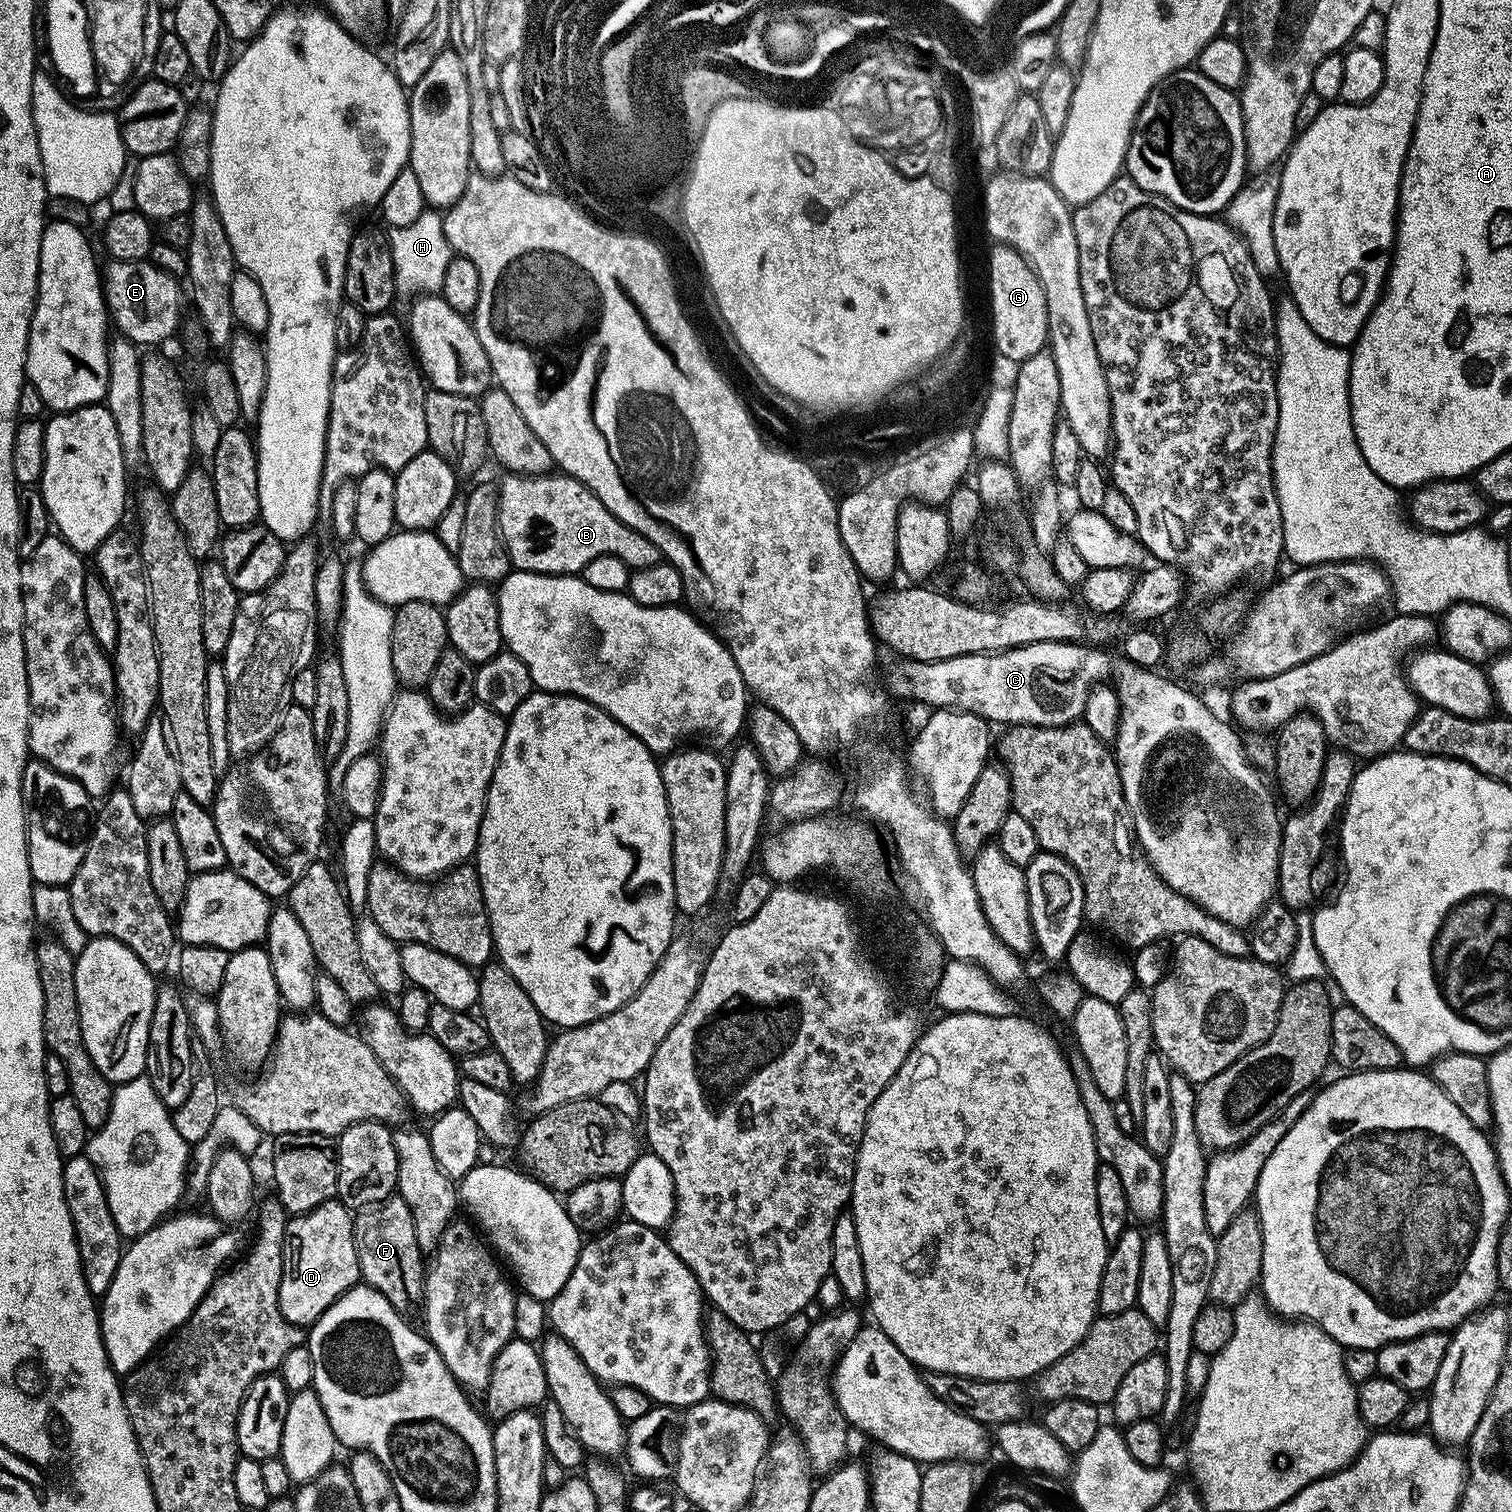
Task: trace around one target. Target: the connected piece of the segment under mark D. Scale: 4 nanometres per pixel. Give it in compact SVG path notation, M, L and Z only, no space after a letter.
M333 1198L305 1216L289 1219L284 1235L284 1273L278 1298L282 1314L292 1324L315 1324L339 1296L357 1287L361 1275L353 1217L339 1199Z

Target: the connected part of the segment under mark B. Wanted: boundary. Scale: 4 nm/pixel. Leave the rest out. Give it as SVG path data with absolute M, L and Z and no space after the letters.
M504 474L495 489L496 528L515 571L571 576L583 573L594 558L603 556L622 558L629 570L661 563L658 546L646 534L638 534L626 522L614 518L586 485L573 476L552 475Z

